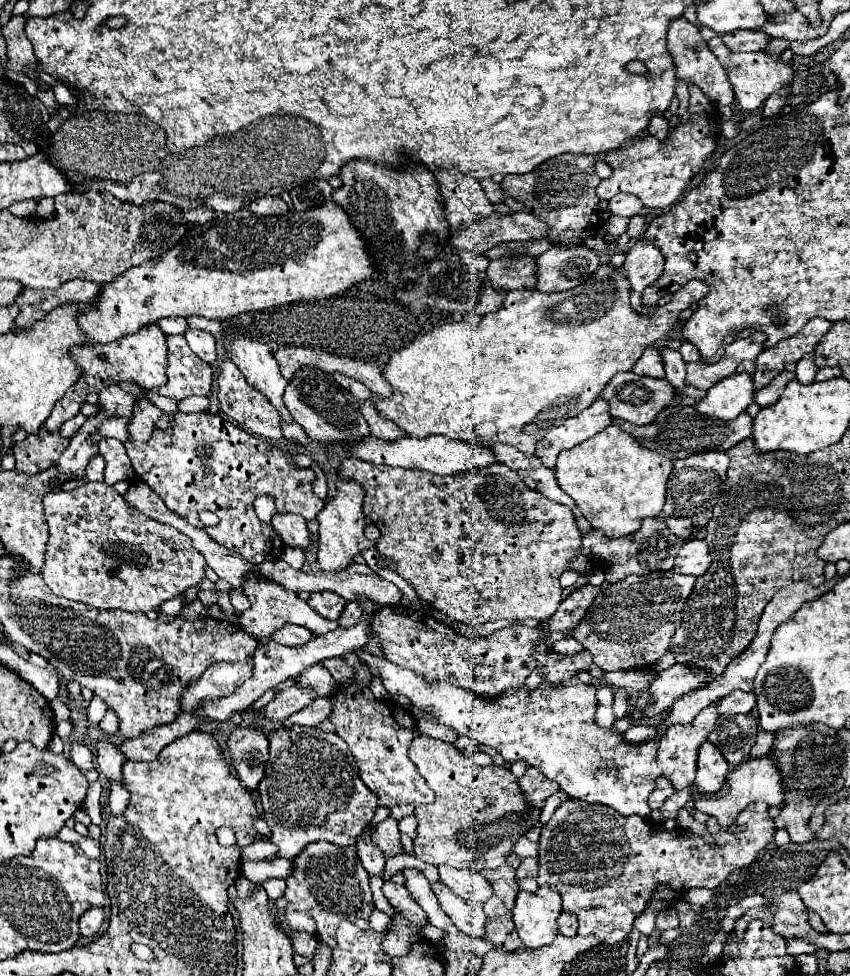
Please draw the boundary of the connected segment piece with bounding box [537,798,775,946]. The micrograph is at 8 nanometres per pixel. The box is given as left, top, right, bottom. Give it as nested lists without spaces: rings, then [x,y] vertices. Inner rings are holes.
[[[569,798],[561,802],[553,818],[541,830],[537,884],[547,884],[551,890],[559,892],[563,900],[563,912],[577,916],[579,936],[595,936],[605,946],[615,946],[629,936],[633,920],[649,906],[659,886],[667,886],[671,892],[675,892],[677,898],[683,898],[691,888],[717,888],[733,870],[749,866],[755,856],[771,842],[771,836],[775,832],[775,822],[769,818],[767,810],[769,806],[763,806],[763,802],[755,802],[739,814],[739,826],[733,824],[727,830],[723,830],[715,818],[711,818],[707,822],[707,828],[713,836],[713,844],[709,844],[683,828],[669,832],[663,830],[657,822],[643,820],[639,816],[621,816],[607,806]]]

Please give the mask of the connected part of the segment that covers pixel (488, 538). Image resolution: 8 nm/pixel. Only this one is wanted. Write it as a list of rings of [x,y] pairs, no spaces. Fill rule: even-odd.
[[[345,458],[337,470],[337,476],[357,482],[365,490],[363,514],[369,516],[381,532],[381,536],[377,538],[377,550],[395,562],[395,572],[399,572],[405,580],[409,580],[413,584],[413,588],[417,590],[417,594],[421,596],[423,602],[435,606],[449,618],[463,622],[463,624],[483,624],[483,622],[491,622],[491,620],[517,620],[517,618],[545,620],[551,614],[555,614],[555,610],[563,598],[563,588],[559,586],[559,576],[569,568],[569,560],[581,554],[581,532],[577,530],[571,508],[555,504],[555,502],[547,500],[543,494],[539,494],[537,490],[531,490],[523,482],[523,478],[519,474],[511,472],[507,466],[493,464],[483,470],[467,470],[467,474],[439,478],[439,476],[427,474],[423,470],[405,470],[405,468],[393,468],[387,464],[365,462],[359,458]]]

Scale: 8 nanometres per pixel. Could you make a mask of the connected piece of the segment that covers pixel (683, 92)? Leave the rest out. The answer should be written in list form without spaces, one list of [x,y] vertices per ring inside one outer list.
[[[677,80],[675,94],[679,98],[679,116],[683,116],[687,110],[687,102],[689,102],[689,90],[687,90],[687,84],[683,80]]]

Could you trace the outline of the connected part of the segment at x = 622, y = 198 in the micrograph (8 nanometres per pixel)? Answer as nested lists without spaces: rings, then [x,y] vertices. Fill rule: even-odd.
[[[617,194],[615,198],[609,200],[609,210],[611,210],[611,214],[617,214],[617,216],[631,218],[631,216],[639,214],[641,208],[643,208],[643,202],[633,194]]]

